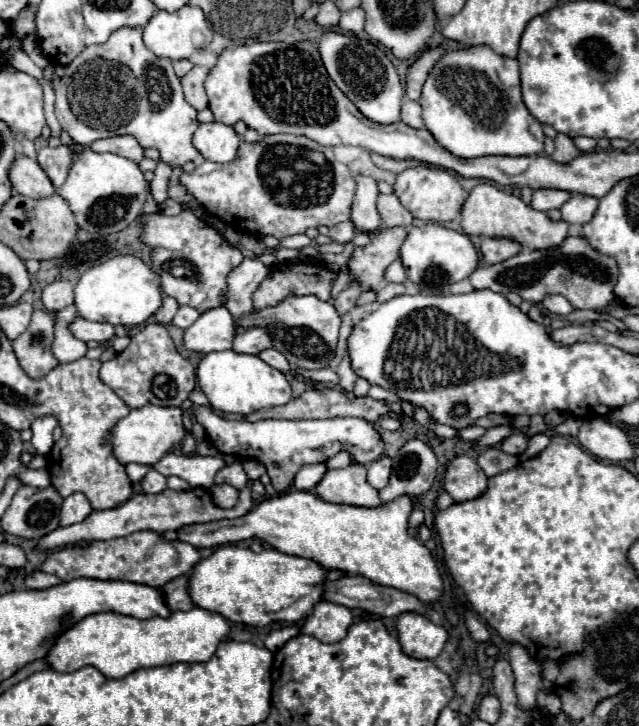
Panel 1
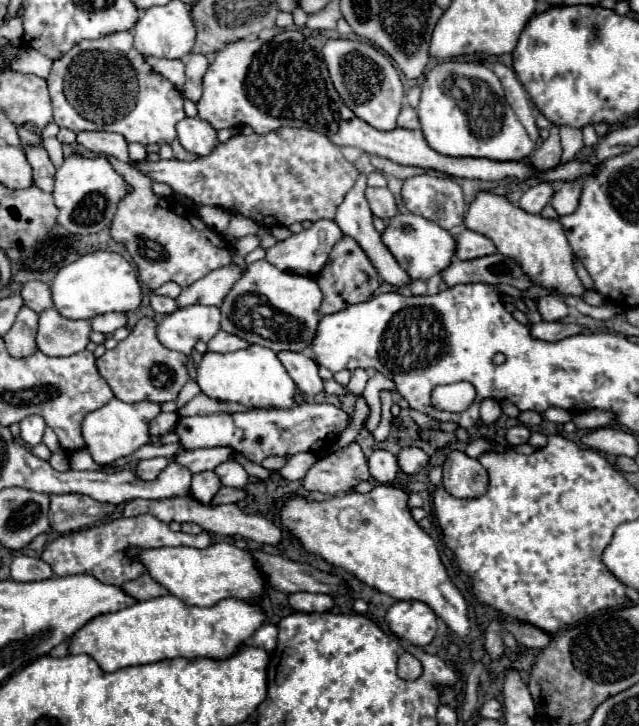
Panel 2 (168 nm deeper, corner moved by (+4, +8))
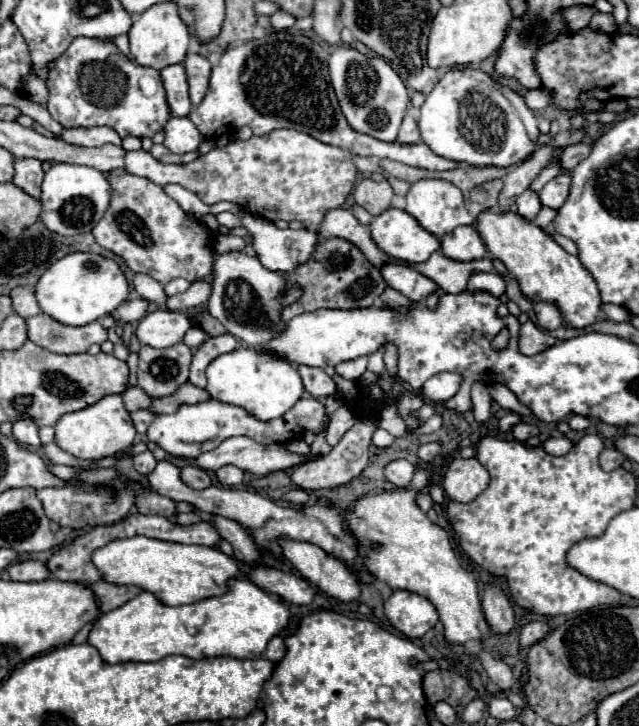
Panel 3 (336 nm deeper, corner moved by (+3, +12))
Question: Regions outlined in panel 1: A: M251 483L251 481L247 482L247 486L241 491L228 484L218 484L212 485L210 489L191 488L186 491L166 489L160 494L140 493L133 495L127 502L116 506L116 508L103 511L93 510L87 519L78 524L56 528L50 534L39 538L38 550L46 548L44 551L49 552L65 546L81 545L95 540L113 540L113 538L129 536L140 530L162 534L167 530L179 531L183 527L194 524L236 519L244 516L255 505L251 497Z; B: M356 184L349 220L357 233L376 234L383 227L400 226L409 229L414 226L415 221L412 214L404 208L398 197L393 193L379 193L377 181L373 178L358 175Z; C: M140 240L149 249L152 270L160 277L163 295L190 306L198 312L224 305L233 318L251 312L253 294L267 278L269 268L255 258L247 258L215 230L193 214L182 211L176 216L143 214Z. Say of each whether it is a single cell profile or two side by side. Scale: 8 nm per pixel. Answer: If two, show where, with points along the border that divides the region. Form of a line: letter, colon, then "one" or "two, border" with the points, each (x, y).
A: two, border (209, 489), (211, 499), (221, 508), (228, 508), (234, 505), (237, 502), (239, 491)
B: two, border (379, 193), (376, 197), (375, 206), (383, 226)
C: two, border (245, 257), (227, 274), (224, 280), (223, 304)

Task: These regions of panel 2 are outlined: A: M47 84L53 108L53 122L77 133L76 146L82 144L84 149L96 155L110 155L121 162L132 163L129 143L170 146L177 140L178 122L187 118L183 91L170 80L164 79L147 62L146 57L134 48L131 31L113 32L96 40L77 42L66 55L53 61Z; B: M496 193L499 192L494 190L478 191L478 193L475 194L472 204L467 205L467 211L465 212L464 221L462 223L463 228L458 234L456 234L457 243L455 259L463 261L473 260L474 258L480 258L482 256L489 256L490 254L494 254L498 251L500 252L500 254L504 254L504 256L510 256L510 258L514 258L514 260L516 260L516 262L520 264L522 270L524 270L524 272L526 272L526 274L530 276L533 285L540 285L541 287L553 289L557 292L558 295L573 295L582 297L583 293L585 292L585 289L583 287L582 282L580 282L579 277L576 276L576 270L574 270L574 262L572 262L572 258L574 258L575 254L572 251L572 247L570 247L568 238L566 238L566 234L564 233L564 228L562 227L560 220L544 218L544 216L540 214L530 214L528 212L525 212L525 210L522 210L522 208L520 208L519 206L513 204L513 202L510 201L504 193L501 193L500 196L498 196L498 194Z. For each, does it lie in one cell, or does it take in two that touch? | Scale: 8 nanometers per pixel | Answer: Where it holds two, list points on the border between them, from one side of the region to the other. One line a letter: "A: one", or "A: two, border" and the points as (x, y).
A: two, border (77, 133), (85, 130), (113, 131), (119, 133), (129, 142)
B: two, border (463, 228), (485, 235), (497, 250)

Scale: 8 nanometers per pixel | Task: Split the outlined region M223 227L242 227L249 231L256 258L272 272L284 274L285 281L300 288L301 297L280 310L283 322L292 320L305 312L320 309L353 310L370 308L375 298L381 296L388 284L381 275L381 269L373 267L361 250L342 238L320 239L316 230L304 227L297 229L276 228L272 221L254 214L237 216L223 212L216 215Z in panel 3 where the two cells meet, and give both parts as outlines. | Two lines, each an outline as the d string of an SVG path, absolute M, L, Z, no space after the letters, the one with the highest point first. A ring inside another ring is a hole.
M224 211L217 214L216 217L223 227L228 227L228 229L242 227L248 230L252 238L253 250L255 250L256 258L261 262L261 265L272 270L272 272L281 272L284 275L289 275L299 264L305 264L305 261L313 253L319 239L316 230L309 230L304 227L300 227L298 230L276 228L272 221L265 220L265 218L254 214L246 213L243 216L237 216Z
M334 237L332 239L319 238L305 264L299 264L289 275L284 275L284 278L286 282L300 288L301 291L301 297L296 302L280 310L280 318L285 323L295 316L320 309L370 308L375 298L381 296L388 287L385 278L381 275L381 269L373 267L357 246L348 240Z

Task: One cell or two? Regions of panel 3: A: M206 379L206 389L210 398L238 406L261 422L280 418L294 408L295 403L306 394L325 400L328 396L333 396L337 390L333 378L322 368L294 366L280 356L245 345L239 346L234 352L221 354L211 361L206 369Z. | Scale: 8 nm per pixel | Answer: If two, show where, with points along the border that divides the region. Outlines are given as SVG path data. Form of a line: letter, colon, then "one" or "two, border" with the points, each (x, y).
A: two, border (296, 366), (301, 380), (306, 393)

